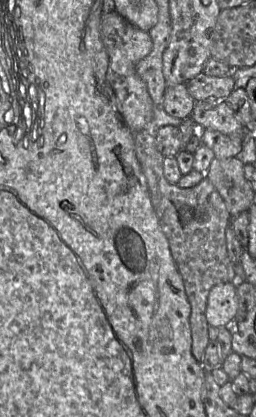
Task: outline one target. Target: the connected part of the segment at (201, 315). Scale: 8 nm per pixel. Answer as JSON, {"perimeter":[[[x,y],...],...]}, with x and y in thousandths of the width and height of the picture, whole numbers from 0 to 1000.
{"perimeter":[[[527,317],[523,360],[570,427],[598,499],[715,669],[746,736],[738,765],[750,806],[746,844],[785,875],[801,837],[820,823],[816,777],[801,758],[813,705],[840,683],[926,679],[918,635],[891,616],[883,590],[883,549],[906,520],[875,477],[805,424],[742,451],[711,451],[652,434],[637,412],[645,374],[613,357],[602,317]]]}

